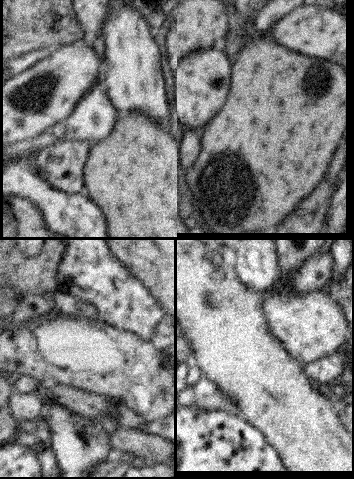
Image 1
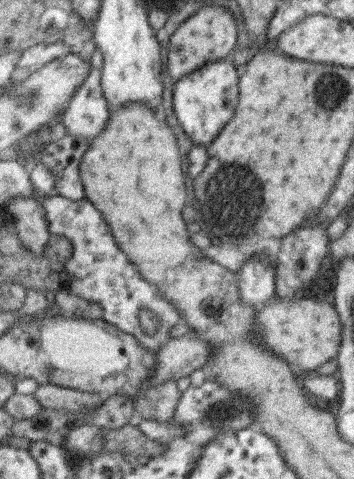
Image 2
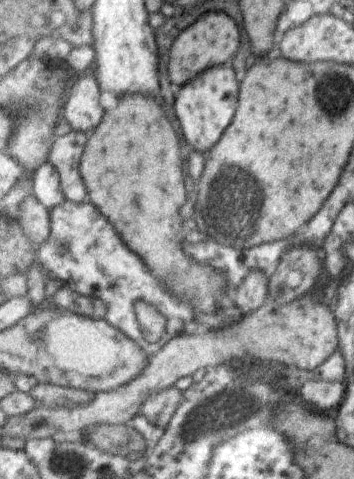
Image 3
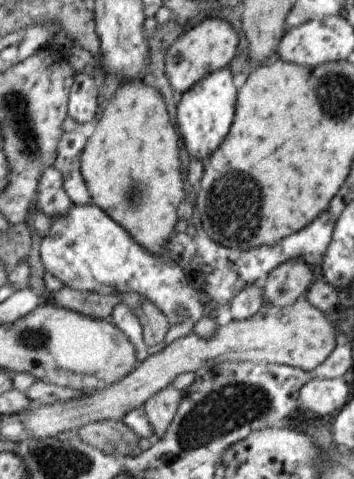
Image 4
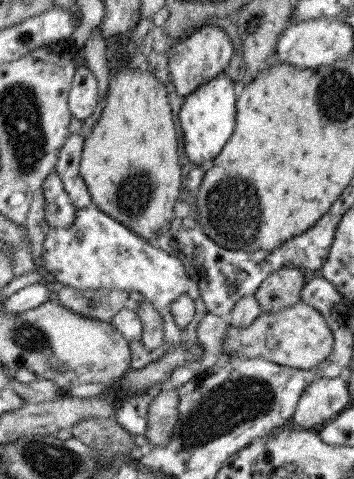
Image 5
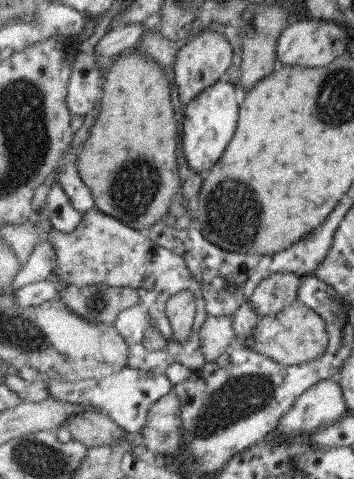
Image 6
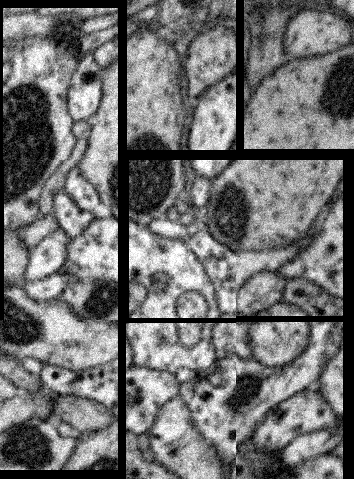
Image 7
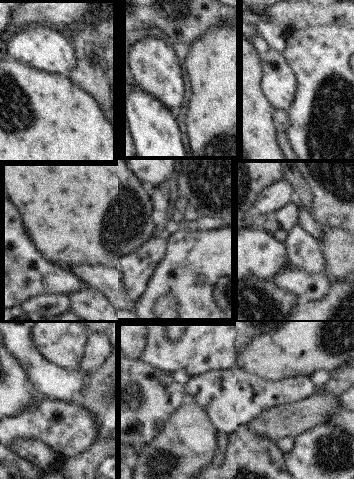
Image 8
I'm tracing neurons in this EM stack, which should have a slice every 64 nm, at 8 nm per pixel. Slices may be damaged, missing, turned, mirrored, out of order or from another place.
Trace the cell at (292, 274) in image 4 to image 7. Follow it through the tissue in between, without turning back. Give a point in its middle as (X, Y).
(263, 292)

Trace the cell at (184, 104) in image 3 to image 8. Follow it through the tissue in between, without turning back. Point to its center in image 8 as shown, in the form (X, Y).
(159, 150)

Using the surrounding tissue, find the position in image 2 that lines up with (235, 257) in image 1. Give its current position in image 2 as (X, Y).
(237, 266)

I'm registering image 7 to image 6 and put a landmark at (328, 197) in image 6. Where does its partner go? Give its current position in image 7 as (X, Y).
(317, 193)

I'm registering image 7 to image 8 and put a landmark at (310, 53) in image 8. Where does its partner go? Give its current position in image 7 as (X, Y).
(51, 62)

